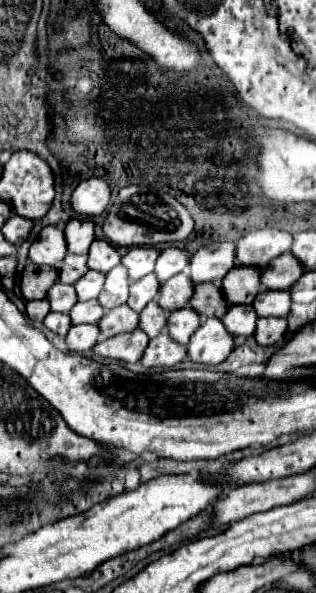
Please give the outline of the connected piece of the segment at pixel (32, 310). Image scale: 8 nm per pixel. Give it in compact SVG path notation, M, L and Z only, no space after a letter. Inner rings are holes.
M47 299L43 301L27 301L25 303L25 313L31 321L37 321L41 323L41 319L49 313L49 305L47 305Z

